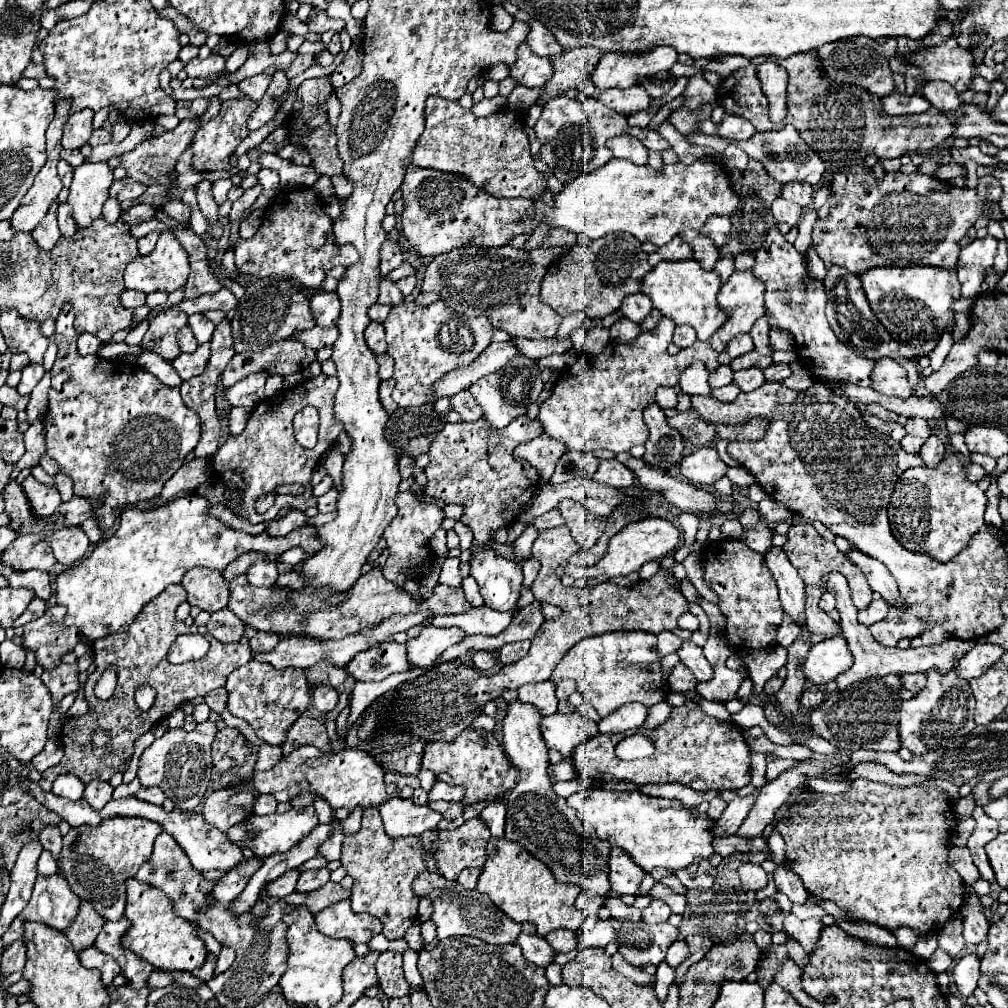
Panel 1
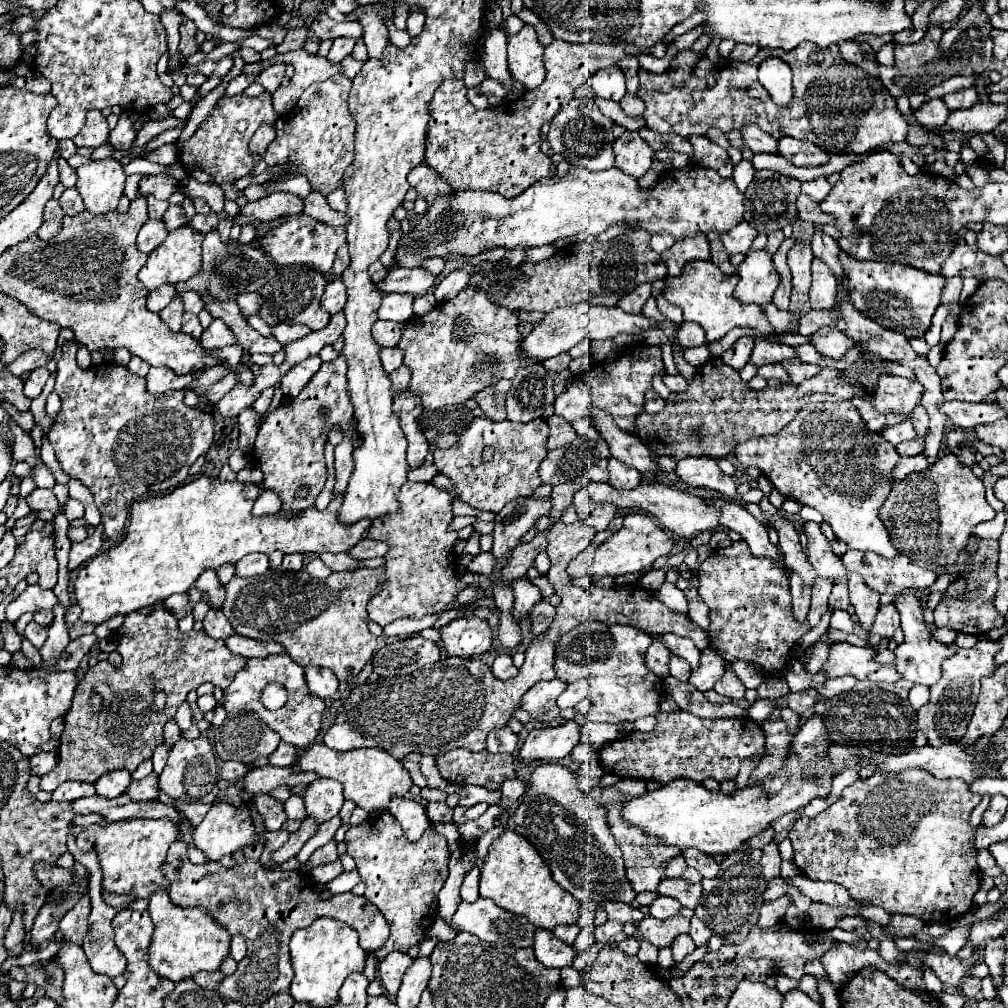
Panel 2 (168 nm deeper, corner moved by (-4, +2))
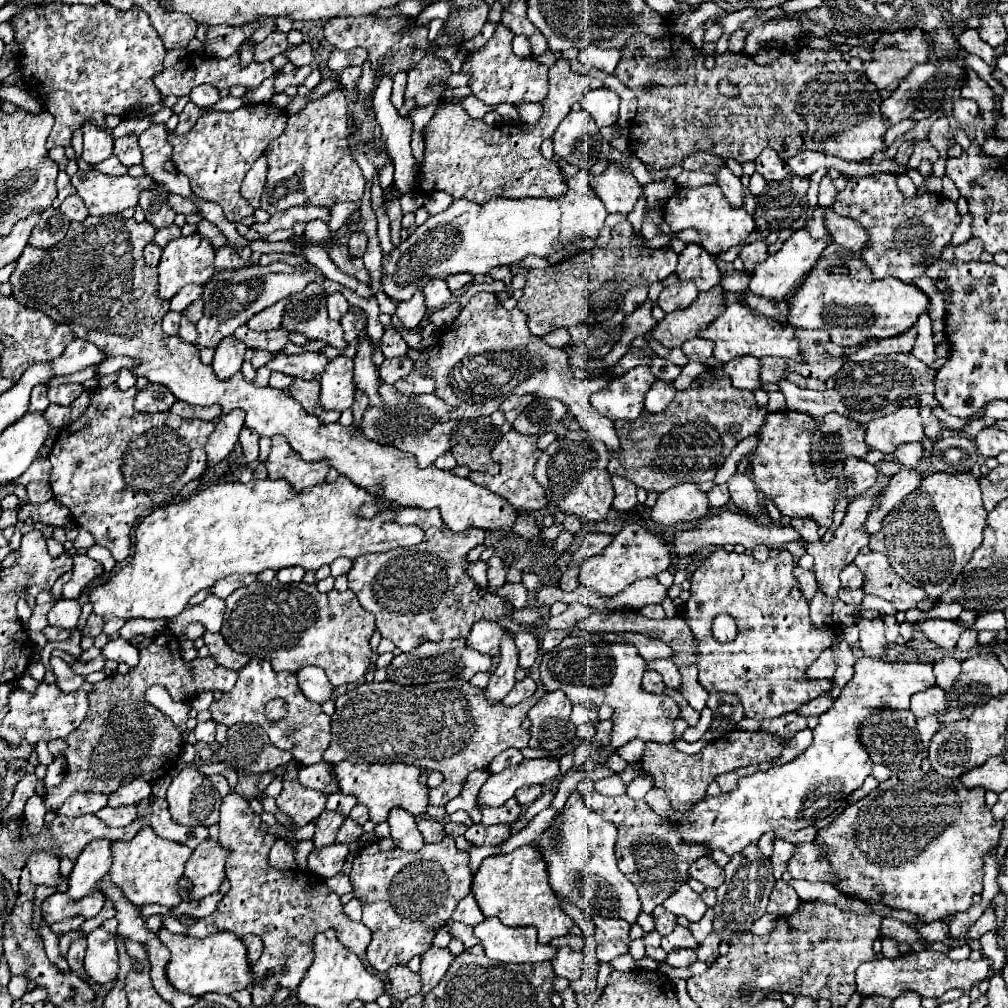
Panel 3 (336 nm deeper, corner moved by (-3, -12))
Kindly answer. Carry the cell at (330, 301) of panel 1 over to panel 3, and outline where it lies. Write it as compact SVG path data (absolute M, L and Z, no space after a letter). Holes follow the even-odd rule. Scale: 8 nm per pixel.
M332 294L328 296L328 316L330 320L340 320L348 312L348 300L342 294Z

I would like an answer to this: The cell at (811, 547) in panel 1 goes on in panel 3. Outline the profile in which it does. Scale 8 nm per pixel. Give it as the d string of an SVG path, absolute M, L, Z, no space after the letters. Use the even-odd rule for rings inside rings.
M860 618L858 620L858 630L860 630L860 648L862 648L862 652L866 656L872 656L872 658L884 656L884 646L886 646L884 622L880 618L874 618L874 620Z

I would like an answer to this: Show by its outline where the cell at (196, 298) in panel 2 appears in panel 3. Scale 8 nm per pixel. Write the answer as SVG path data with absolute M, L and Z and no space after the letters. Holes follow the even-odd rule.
M198 298L198 300L194 300L186 310L184 310L184 314L186 314L186 318L190 320L190 322L198 322L200 320L200 316L202 316L202 306L204 306L204 302L202 302L202 298Z

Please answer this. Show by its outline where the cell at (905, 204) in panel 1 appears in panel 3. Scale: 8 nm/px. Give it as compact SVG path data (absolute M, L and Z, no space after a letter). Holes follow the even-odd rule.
M876 172L864 178L848 178L846 188L836 194L832 208L840 216L856 220L866 230L868 242L860 250L860 258L866 262L874 276L894 276L908 284L914 284L916 278L926 274L926 258L932 256L932 260L938 260L942 256L954 230L960 224L956 202L944 198L942 194L930 192L906 196L898 190L896 176L890 172Z

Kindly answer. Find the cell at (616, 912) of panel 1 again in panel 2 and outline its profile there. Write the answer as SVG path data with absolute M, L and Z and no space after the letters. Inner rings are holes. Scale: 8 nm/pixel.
M605 902L603 904L605 912L607 912L607 920L617 920L617 922L631 922L637 920L639 914L633 906L629 904L619 904L619 902Z

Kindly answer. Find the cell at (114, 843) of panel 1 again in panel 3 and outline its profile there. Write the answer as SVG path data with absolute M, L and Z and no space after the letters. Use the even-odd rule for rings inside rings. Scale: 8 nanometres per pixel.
M144 826L132 840L128 842L112 842L112 868L110 880L124 892L124 896L136 904L160 904L166 908L178 906L182 900L176 894L176 880L184 874L184 862L190 858L192 850L180 842L164 840L152 832L152 828Z

